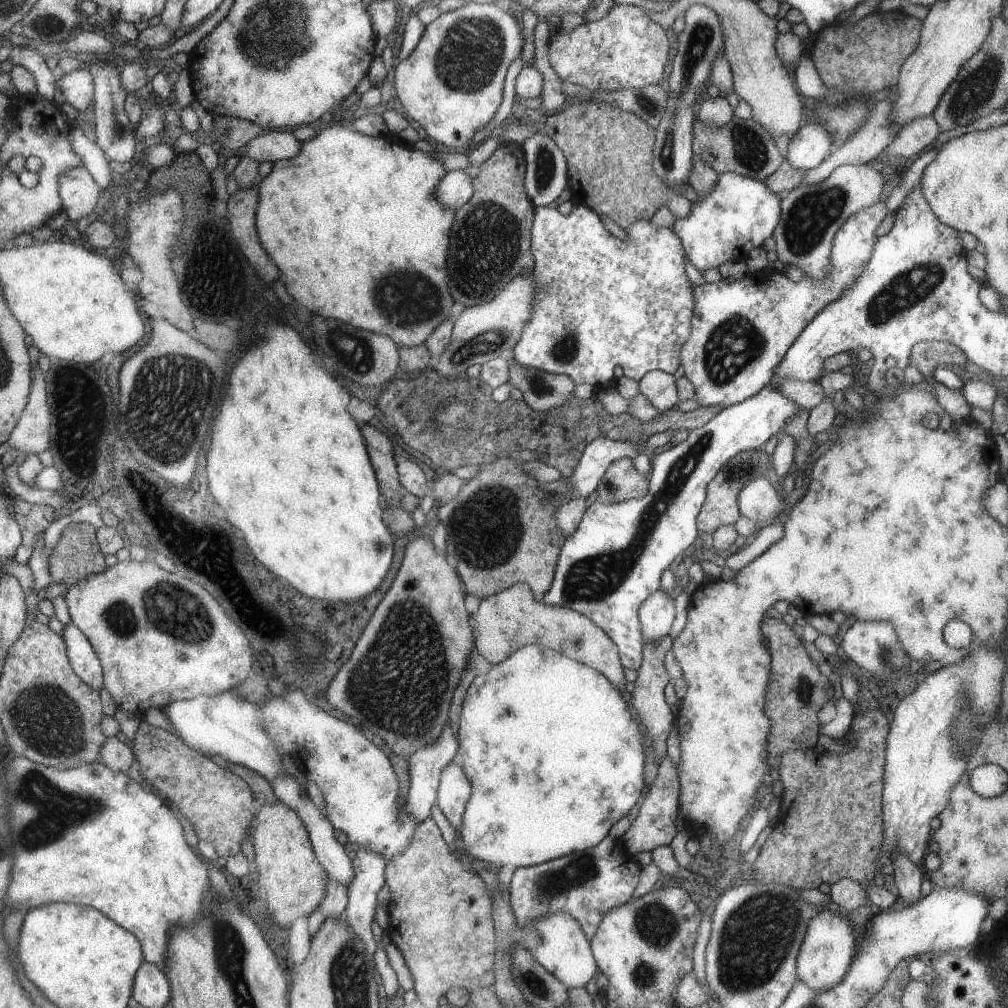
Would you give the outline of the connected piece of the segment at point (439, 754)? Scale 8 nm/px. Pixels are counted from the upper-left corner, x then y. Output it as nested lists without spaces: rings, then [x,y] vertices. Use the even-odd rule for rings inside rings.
[[[443,725],[442,733],[439,738],[428,747],[415,751],[407,758],[408,775],[410,776],[408,791],[405,794],[403,803],[403,814],[414,818],[416,823],[421,822],[424,818],[429,817],[429,809],[433,806],[436,799],[436,792],[440,781],[440,774],[452,760],[457,759],[458,744],[453,737],[452,728]]]

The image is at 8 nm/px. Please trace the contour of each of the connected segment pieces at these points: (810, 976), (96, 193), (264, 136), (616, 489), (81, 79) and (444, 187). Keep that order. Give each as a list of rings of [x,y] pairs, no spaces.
[[[819,910],[806,928],[805,938],[797,956],[797,980],[806,983],[813,990],[829,989],[837,985],[849,972],[853,962],[853,929],[841,911]]]
[[[84,164],[63,173],[59,177],[59,186],[63,208],[71,222],[89,216],[95,210],[103,192]]]
[[[264,131],[259,133],[255,138],[252,138],[244,147],[245,155],[240,151],[240,157],[249,157],[251,160],[256,160],[258,163],[263,161],[269,161],[274,163],[275,161],[282,161],[296,157],[300,153],[301,142],[297,141],[292,135],[291,131]]]
[[[623,457],[622,459],[613,461],[599,479],[598,485],[594,490],[597,492],[595,501],[604,503],[614,503],[617,501],[625,501],[627,499],[638,499],[646,493],[649,484],[649,476],[639,475],[633,468],[631,459]]]
[[[79,67],[63,74],[56,85],[64,97],[64,102],[72,105],[77,111],[83,112],[95,100],[94,82],[93,73],[85,67]]]
[[[456,169],[447,171],[445,177],[438,182],[434,196],[444,206],[455,210],[472,195],[472,178],[463,171]]]

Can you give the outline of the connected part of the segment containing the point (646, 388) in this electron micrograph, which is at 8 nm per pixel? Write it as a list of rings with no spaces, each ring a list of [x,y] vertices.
[[[651,371],[638,380],[638,392],[658,410],[666,411],[678,402],[675,378],[663,371]]]

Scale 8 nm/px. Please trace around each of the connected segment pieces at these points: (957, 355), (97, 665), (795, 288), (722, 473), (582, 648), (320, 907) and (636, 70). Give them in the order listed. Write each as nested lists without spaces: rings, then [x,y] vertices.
[[[939,341],[939,342],[918,342],[910,350],[909,365],[914,366],[924,376],[923,385],[931,388],[931,381],[927,379],[932,374],[932,369],[938,364],[957,364],[965,366],[968,360],[965,353],[957,348],[954,344]]]
[[[71,623],[66,625],[62,637],[66,640],[75,672],[96,691],[104,688],[104,668],[86,634],[75,623]]]
[[[882,171],[879,174],[885,180],[881,200],[865,209],[858,210],[858,213],[847,218],[845,224],[834,234],[833,248],[830,250],[832,269],[821,280],[809,279],[807,275],[804,275],[799,282],[792,282],[782,272],[777,273],[770,269],[763,269],[756,273],[748,272],[738,279],[721,278],[716,283],[703,283],[694,286],[690,337],[683,343],[680,364],[684,368],[684,377],[688,378],[694,387],[695,396],[693,399],[699,402],[699,406],[721,404],[725,408],[759,392],[773,376],[774,370],[777,369],[802,330],[826,304],[838,299],[853,284],[874,250],[877,238],[875,228],[887,216],[885,198],[891,192],[890,182],[895,178],[895,172]]]
[[[761,448],[739,452],[723,464],[713,480],[706,486],[706,498],[698,512],[699,532],[713,534],[718,526],[733,525],[740,513],[737,512],[738,492],[757,477],[772,476],[771,468],[770,455],[765,454]]]
[[[515,583],[479,600],[471,620],[475,625],[476,652],[492,665],[500,663],[519,647],[535,643],[590,666],[610,679],[615,687],[620,688],[621,693],[628,693],[630,685],[622,676],[623,666],[618,647],[606,631],[578,612],[536,600],[525,583]]]
[[[327,879],[323,896],[319,904],[308,914],[308,933],[310,938],[317,932],[325,919],[343,918],[344,908],[348,901],[347,889],[344,884]]]
[[[615,5],[607,16],[595,22],[586,21],[577,26],[569,33],[563,33],[561,29],[556,30],[557,34],[550,39],[547,49],[547,56],[551,68],[563,83],[571,83],[585,87],[590,91],[618,91],[619,89],[640,89],[644,86],[653,85],[661,78],[669,44],[664,28],[659,28],[645,15],[645,10],[633,5]]]

